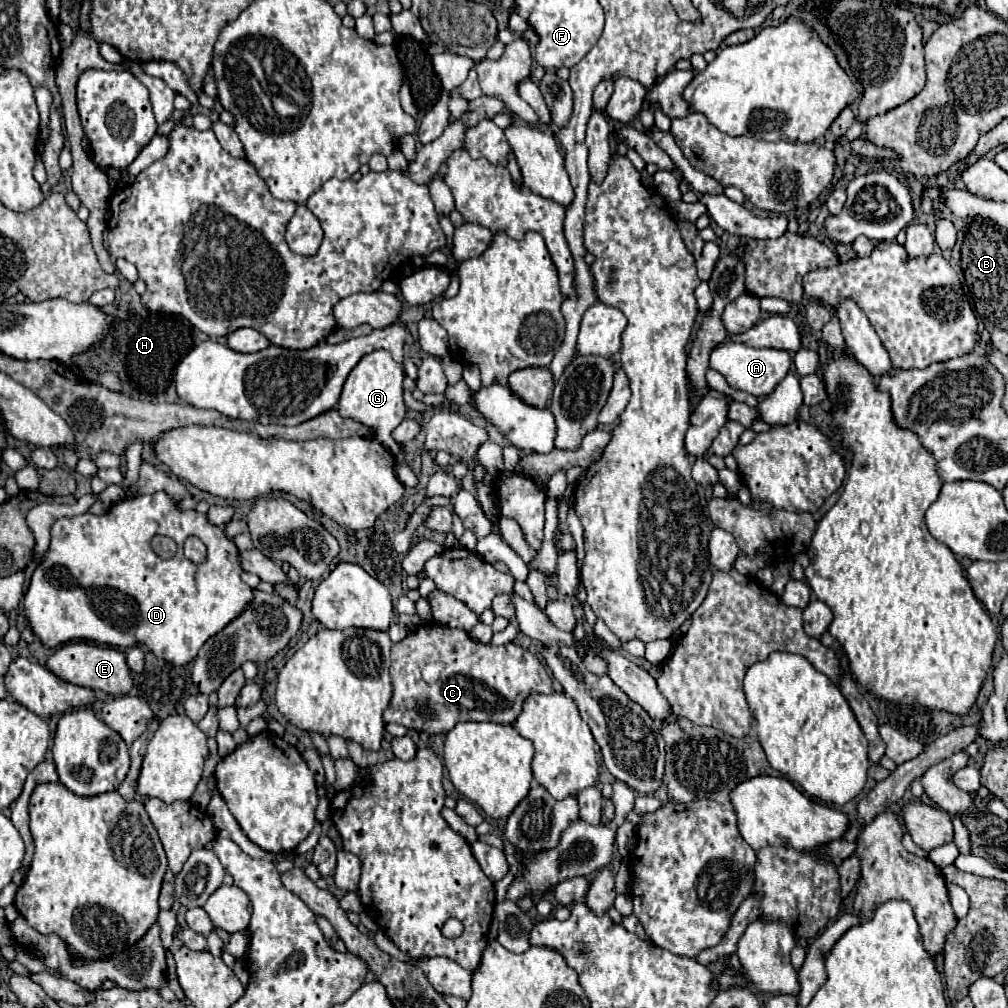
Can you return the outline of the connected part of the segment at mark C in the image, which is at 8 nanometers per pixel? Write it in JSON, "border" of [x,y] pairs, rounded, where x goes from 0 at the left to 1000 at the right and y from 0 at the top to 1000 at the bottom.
{"border":[[[425,617],[405,629],[401,635],[389,641],[389,679],[391,688],[387,700],[381,704],[381,716],[399,718],[405,724],[423,726],[427,730],[444,728],[454,716],[492,716],[492,718],[510,718],[524,694],[524,688],[546,688],[548,673],[544,671],[538,657],[520,645],[518,641],[506,637],[502,641],[474,639],[464,627],[437,621],[435,617]]]}

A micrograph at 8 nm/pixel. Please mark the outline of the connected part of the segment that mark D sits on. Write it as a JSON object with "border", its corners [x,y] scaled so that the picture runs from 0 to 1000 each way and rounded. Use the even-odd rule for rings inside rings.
{"border":[[[153,488],[153,490],[141,490],[141,492],[135,492],[135,494],[123,494],[121,498],[113,500],[105,510],[101,512],[93,512],[89,508],[81,510],[81,512],[73,512],[73,514],[60,514],[54,518],[52,522],[52,536],[50,536],[50,544],[46,548],[46,554],[38,560],[38,563],[34,565],[32,569],[32,575],[30,575],[30,583],[26,585],[24,589],[24,607],[30,615],[30,621],[34,625],[34,629],[40,633],[40,637],[46,641],[46,643],[58,643],[62,641],[63,637],[69,637],[69,635],[91,635],[91,637],[97,637],[97,639],[107,639],[107,641],[117,641],[117,643],[127,643],[127,641],[133,641],[133,635],[137,639],[143,639],[155,653],[161,653],[173,661],[185,661],[188,659],[198,641],[202,641],[202,637],[206,633],[210,633],[212,629],[216,629],[218,625],[222,625],[222,621],[226,621],[226,617],[230,617],[230,613],[236,613],[240,607],[242,607],[242,601],[246,601],[246,597],[250,597],[250,583],[238,573],[240,571],[240,562],[238,562],[238,554],[236,554],[236,544],[230,536],[224,534],[222,530],[222,524],[220,522],[212,522],[206,518],[204,510],[198,510],[194,506],[179,506],[177,504],[177,498],[173,494],[167,494],[167,490],[163,488]],[[155,530],[161,530],[161,532],[167,532],[171,534],[175,540],[177,540],[177,548],[173,554],[169,556],[161,556],[159,552],[155,552],[151,548],[151,542],[149,542],[149,536],[155,532]],[[187,532],[196,532],[204,544],[206,544],[206,554],[200,562],[192,562],[190,558],[187,558],[181,550],[181,540]]]}

